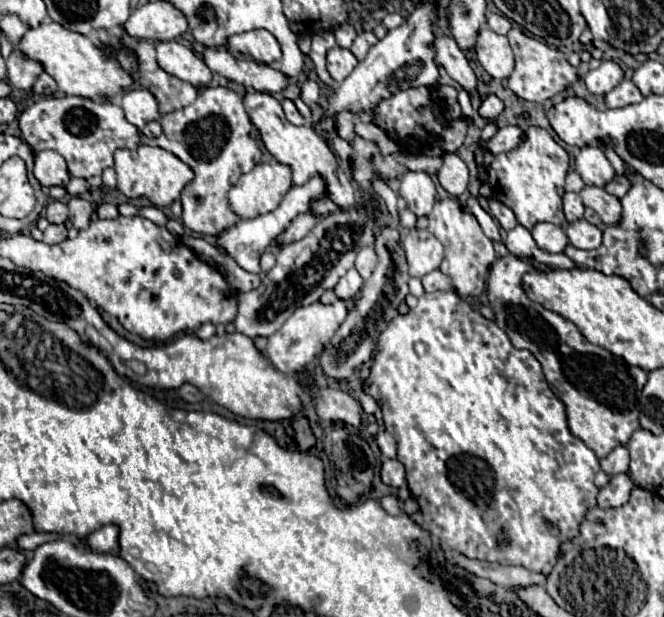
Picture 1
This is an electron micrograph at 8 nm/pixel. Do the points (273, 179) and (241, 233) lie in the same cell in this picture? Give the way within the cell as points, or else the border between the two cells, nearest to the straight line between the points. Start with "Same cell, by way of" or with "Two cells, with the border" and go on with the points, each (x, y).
Two cells, with the border (242, 219), (254, 219), (259, 217), (259, 215), (265, 215), (265, 213), (270, 213), (277, 209), (283, 197), (291, 190), (294, 184)

